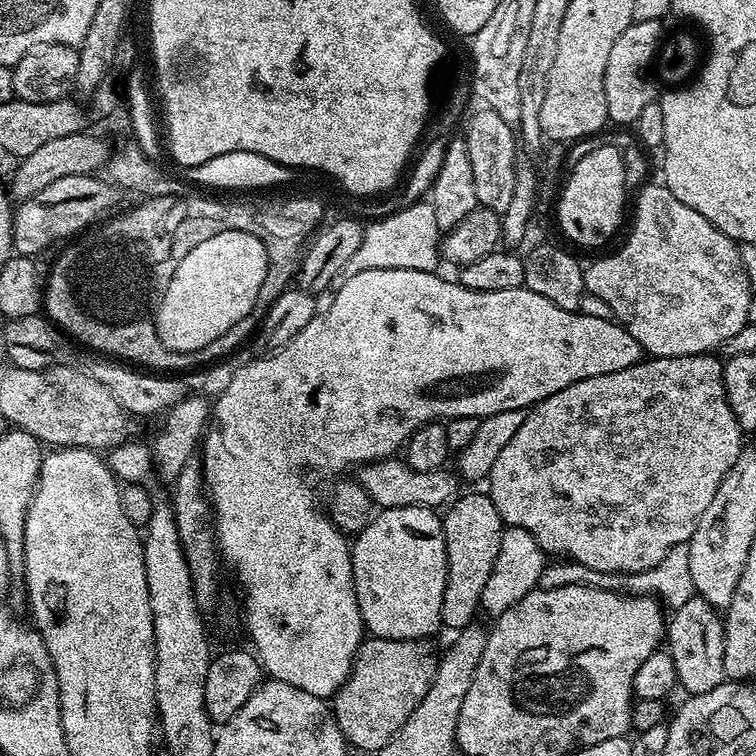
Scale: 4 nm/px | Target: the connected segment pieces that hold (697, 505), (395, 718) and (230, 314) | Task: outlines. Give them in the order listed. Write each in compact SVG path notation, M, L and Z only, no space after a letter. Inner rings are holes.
M719 355L653 356L641 359L640 363L626 370L614 370L614 374L582 378L582 382L574 382L574 386L566 386L566 390L558 390L558 394L550 394L550 398L533 404L527 409L521 428L498 453L494 466L490 466L490 474L486 477L486 491L505 525L534 534L538 546L542 546L542 550L549 557L569 556L570 559L577 560L582 567L589 568L592 572L600 572L599 574L645 572L658 566L658 562L662 562L662 558L666 558L666 554L670 554L674 546L687 544L698 526L698 518L706 514L706 506L710 506L722 478L726 478L730 466L738 462L741 452L744 451L744 439L746 433L738 418L734 418L734 410L730 410L730 402L726 398L724 360Z
M375 638L365 639L360 649L356 652L356 661L346 682L339 688L332 698L332 709L339 728L344 734L345 740L353 749L360 752L374 754L402 730L406 718L414 714L414 706L422 702L426 690L434 682L436 673L436 661L438 652L431 648L428 640L378 640Z
M226 230L222 234L208 236L206 242L198 242L186 258L174 270L174 278L166 286L164 295L160 297L155 310L156 333L158 338L170 350L179 352L197 352L202 346L210 346L214 338L222 338L226 330L234 326L234 322L242 322L246 314L256 305L258 290L262 290L262 282L266 278L268 255L262 242L254 234L242 230Z

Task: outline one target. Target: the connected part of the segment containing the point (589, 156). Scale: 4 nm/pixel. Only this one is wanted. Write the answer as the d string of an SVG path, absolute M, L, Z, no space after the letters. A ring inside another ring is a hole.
M601 142L592 148L572 168L572 173L563 181L558 193L558 203L554 208L554 216L560 219L560 228L576 244L584 248L600 248L620 228L620 219L624 216L624 191L629 187L626 182L626 170L622 162L622 154L610 143Z

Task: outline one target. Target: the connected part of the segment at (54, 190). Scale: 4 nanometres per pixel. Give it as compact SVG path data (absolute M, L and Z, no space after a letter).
M96 174L58 178L58 182L50 182L50 186L46 186L46 190L34 198L19 201L12 218L15 255L39 257L39 252L46 251L55 240L67 241L95 225L105 215L103 212L107 208L115 206L118 195L117 189L107 179L100 178Z

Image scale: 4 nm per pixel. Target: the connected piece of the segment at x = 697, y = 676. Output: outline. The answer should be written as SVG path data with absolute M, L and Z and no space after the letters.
M693 594L681 608L671 613L666 624L666 650L674 658L676 679L688 696L706 694L714 686L725 683L724 621L721 613L710 602Z

